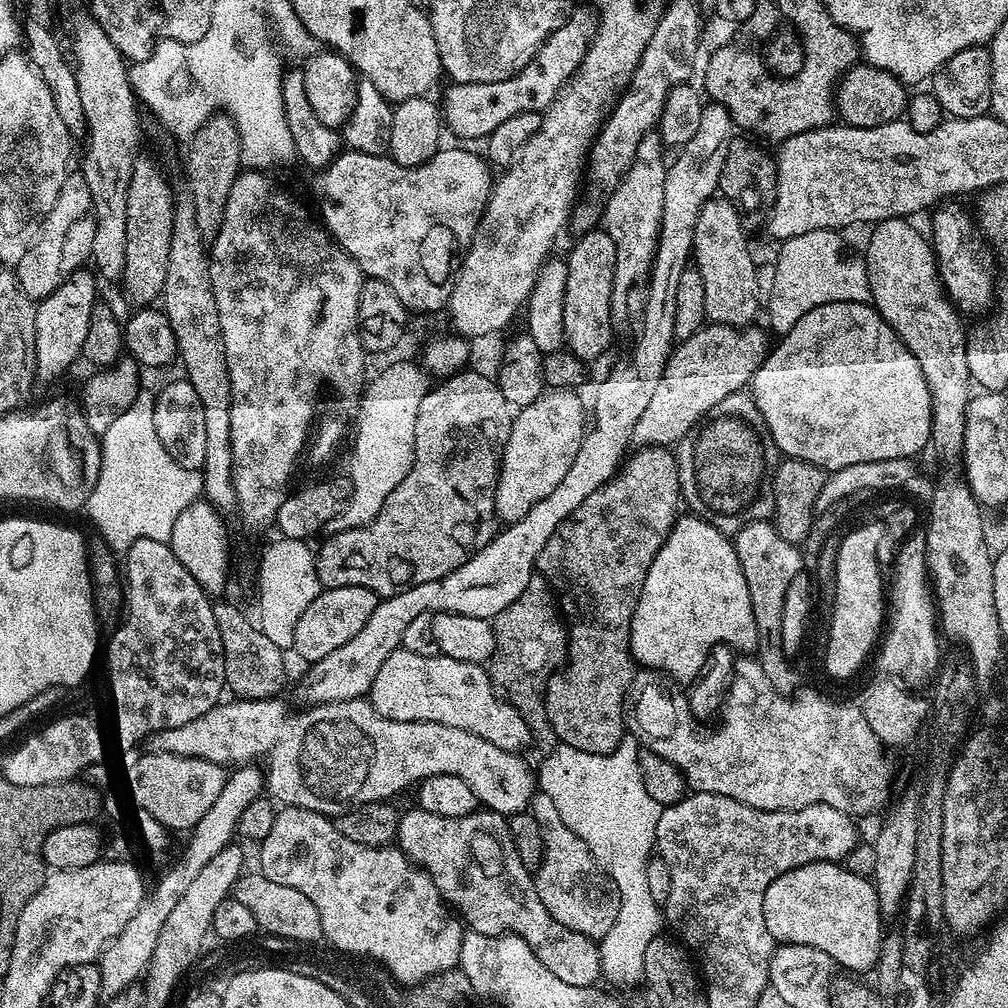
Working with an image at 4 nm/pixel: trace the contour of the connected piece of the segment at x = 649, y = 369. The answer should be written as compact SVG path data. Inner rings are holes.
M705 103L702 110L702 123L698 125L698 130L677 151L680 153L677 154L676 161L673 159L669 163L662 202L660 238L656 247L656 258L652 263L652 276L646 285L648 297L644 300L644 309L640 312L640 325L636 328L636 345L633 346L632 353L625 360L618 361L613 366L612 373L601 382L600 389L596 392L596 421L593 424L591 421L590 427L585 431L578 454L570 470L566 470L566 478L562 478L562 482L554 486L554 490L550 490L550 494L546 494L546 498L542 498L542 502L535 504L521 520L511 521L505 527L508 528L505 532L504 529L497 531L496 537L482 551L473 554L458 570L446 574L440 580L422 582L413 588L401 588L393 596L383 597L377 603L374 614L370 616L366 626L350 642L338 646L338 650L330 650L326 658L315 661L309 667L312 669L309 670L308 677L305 678L304 685L300 688L300 696L305 700L303 702L305 705L346 702L367 697L371 693L374 678L378 678L378 670L382 670L382 662L386 662L386 658L390 658L390 654L394 654L394 650L403 645L406 626L410 626L414 618L449 612L491 621L502 610L506 610L510 602L514 602L527 590L528 583L537 571L536 559L542 554L542 546L550 542L550 534L554 534L554 530L558 530L560 523L570 518L570 514L574 514L574 510L578 510L578 506L582 506L582 502L586 502L586 498L590 498L594 490L607 484L620 471L625 463L626 453L632 444L634 426L638 426L638 418L642 418L643 412L646 411L646 406L666 370L666 362L672 357L672 349L677 343L674 318L678 309L678 282L684 268L689 267L694 256L692 243L694 242L694 230L698 226L698 214L704 203L717 195L722 178L722 166L726 166L726 154L730 151L730 142L737 136L738 129L731 114L721 104Z

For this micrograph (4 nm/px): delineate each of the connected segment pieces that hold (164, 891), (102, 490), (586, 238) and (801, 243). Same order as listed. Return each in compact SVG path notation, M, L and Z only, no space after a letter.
M237 767L233 771L236 773L233 776L231 773L230 778L225 779L224 788L210 806L210 810L206 810L206 814L202 814L196 827L191 829L190 836L193 836L196 841L193 842L192 849L188 852L188 861L177 872L168 872L157 882L156 889L153 892L151 889L145 895L134 918L130 918L130 922L126 922L122 934L113 938L100 953L98 967L101 997L117 996L127 988L133 987L143 977L154 952L154 946L158 944L158 934L162 934L162 926L166 926L166 918L170 918L170 910L174 910L174 906L178 906L182 894L186 894L186 890L190 890L194 878L198 878L198 873L206 867L206 862L210 862L210 858L214 858L214 854L218 854L218 850L233 843L243 811L265 791L265 773L261 769L259 772L256 768L259 767Z
M141 390L134 402L126 406L126 410L122 410L114 422L110 422L110 430L103 432L100 440L100 473L88 499L86 513L92 519L95 531L103 536L104 541L117 554L127 553L129 546L142 538L171 541L174 524L178 522L182 510L204 496L203 471L183 468L174 462L174 458L170 458L170 454L166 454L166 446L162 446L158 430L154 430L155 405L153 393Z
M593 230L575 241L572 253L566 256L568 273L566 274L565 302L564 302L564 338L567 351L586 362L593 362L612 344L612 291L614 290L614 264L616 251L614 238L603 230Z
M819 228L796 235L779 245L780 254L773 265L774 286L766 296L766 312L768 308L771 326L769 329L775 335L788 333L799 318L818 306L830 302L852 301L863 304L871 301L868 265L863 259L840 258L841 236L837 229Z

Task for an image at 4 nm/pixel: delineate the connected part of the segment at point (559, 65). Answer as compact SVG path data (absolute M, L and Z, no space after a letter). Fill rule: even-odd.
M583 6L577 7L572 15L568 17L568 21L558 30L554 30L554 34L538 50L535 60L529 62L518 74L514 74L502 82L453 83L451 85L452 89L449 90L444 100L442 99L442 120L447 131L449 128L454 135L461 136L464 140L483 141L494 130L498 130L498 126L502 126L502 122L506 122L508 118L514 118L519 112L543 113L548 109L555 102L556 97L560 95L560 91L568 85L574 73L582 66L588 48L592 45L594 37L596 37L598 20L591 11L589 12Z

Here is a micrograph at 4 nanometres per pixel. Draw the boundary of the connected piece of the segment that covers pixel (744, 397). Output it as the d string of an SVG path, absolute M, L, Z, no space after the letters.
M741 390L718 402L716 409L699 425L695 436L692 452L684 447L678 452L680 494L687 511L693 516L701 516L725 534L735 534L755 520L769 519L776 510L772 474L778 463L778 449L751 395Z

